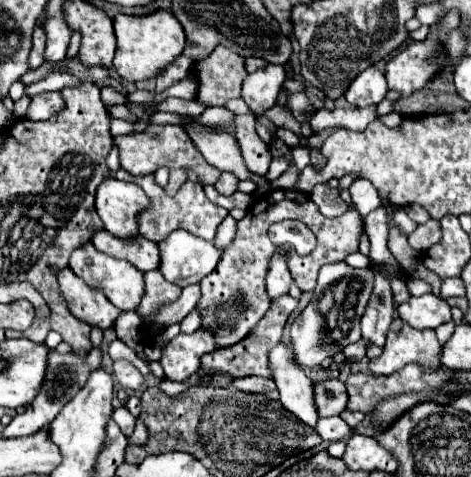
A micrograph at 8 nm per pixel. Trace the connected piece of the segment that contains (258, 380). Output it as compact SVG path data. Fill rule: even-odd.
M242 377L242 379L234 381L234 387L240 391L246 391L246 393L262 393L262 395L276 389L274 381L266 379L266 377Z

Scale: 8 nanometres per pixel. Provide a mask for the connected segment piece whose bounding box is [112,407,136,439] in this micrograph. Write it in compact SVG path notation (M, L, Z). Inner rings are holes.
M118 407L114 409L112 419L118 423L118 427L122 429L122 433L130 439L130 435L134 433L134 425L136 425L136 417L126 409L126 407Z

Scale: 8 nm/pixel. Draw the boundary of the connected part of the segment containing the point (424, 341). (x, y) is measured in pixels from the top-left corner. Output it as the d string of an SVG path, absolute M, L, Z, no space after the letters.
M396 317L388 329L386 345L380 357L370 359L370 371L376 375L390 375L406 363L420 363L424 367L438 367L438 339L432 329L416 329Z

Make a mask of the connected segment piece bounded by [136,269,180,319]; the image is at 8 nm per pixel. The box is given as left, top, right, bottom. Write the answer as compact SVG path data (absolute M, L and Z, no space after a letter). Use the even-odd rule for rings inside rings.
M156 269L144 273L144 283L146 283L146 291L142 295L140 305L136 307L136 313L144 319L154 317L162 305L174 303L180 295L180 287L168 283L162 277L162 273L158 273Z

